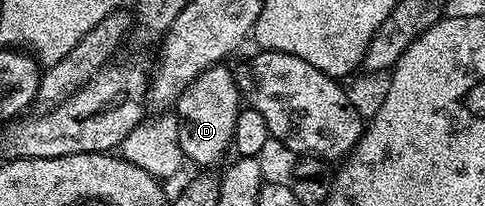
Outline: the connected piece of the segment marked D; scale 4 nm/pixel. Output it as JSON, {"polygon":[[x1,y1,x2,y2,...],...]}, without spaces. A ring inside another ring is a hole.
{"polygon":[[218,65,199,73,187,89,177,98,175,118,178,125,179,145,189,163,198,163,198,168,213,169,233,146,235,121,243,106,237,76,229,65]]}

